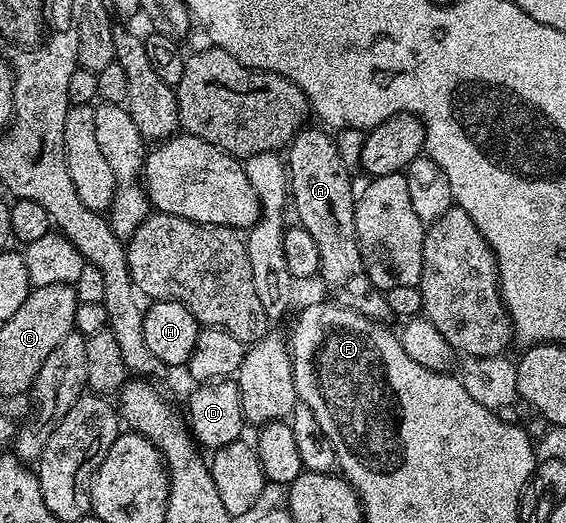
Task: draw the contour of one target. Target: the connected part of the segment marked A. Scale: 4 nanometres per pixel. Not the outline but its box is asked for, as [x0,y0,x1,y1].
[287,127,391,321]

